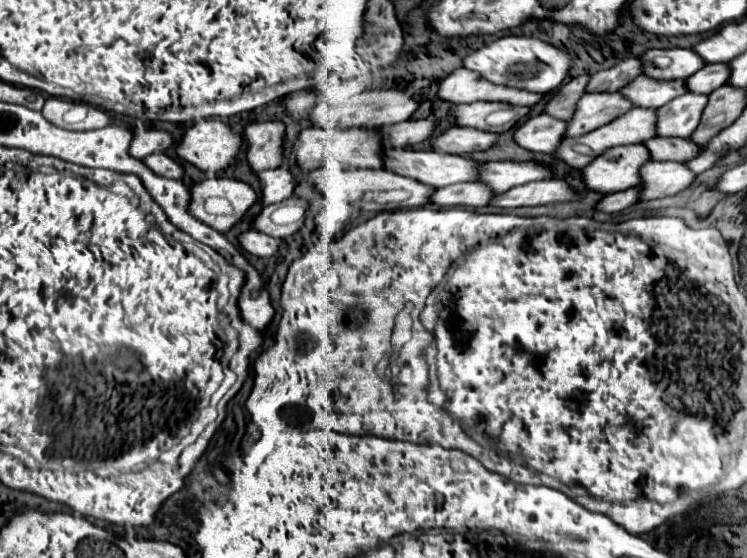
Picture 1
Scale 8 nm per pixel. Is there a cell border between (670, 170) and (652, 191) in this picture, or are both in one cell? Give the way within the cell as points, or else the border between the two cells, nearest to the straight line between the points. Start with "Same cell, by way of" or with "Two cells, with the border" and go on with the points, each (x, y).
Same cell, by way of (664, 182)

